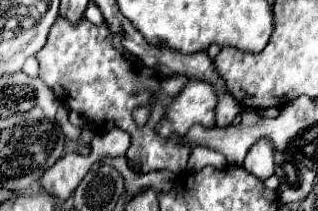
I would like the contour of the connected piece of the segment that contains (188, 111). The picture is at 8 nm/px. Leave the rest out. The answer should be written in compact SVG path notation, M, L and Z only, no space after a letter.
M191 79L167 105L165 119L171 123L173 133L183 137L197 123L205 127L215 125L215 105L215 89L205 81Z

